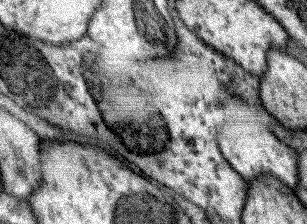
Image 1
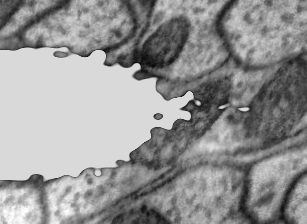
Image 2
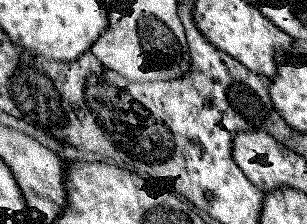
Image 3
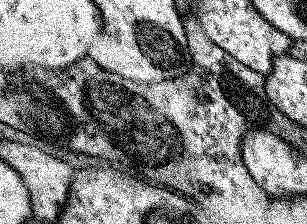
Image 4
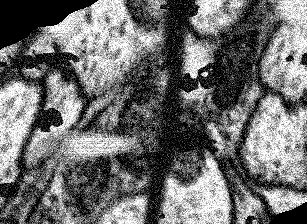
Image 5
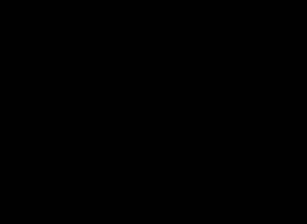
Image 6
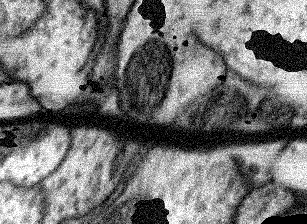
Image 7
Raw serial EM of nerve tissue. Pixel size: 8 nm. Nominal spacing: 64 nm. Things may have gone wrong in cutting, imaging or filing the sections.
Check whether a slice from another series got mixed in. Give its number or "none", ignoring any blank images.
none

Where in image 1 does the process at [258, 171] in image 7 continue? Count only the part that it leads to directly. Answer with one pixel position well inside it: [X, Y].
[15, 150]

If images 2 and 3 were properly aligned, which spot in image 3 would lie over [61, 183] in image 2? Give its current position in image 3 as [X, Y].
[242, 185]

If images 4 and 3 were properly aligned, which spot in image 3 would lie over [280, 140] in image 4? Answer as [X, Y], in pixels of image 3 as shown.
[277, 146]

